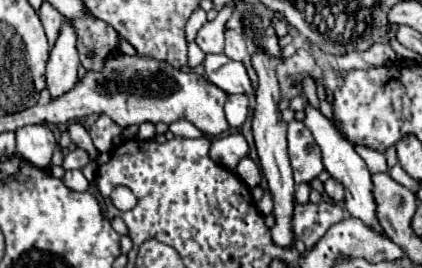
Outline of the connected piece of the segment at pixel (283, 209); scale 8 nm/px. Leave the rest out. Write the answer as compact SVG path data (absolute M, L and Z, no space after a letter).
M260 49L254 51L252 59L250 59L252 67L258 73L258 89L256 89L256 105L254 105L254 119L252 119L252 131L254 131L254 141L256 141L256 149L258 149L258 159L260 159L260 167L262 173L268 181L268 191L272 195L274 201L274 227L272 231L272 241L278 247L290 249L294 247L296 241L296 233L292 229L292 213L294 213L294 189L296 183L292 179L292 167L288 161L288 151L286 151L286 123L282 121L280 109L278 109L278 101L280 101L280 91L278 91L278 81L276 81L276 73L272 69L272 63L268 59L268 55L264 55Z

